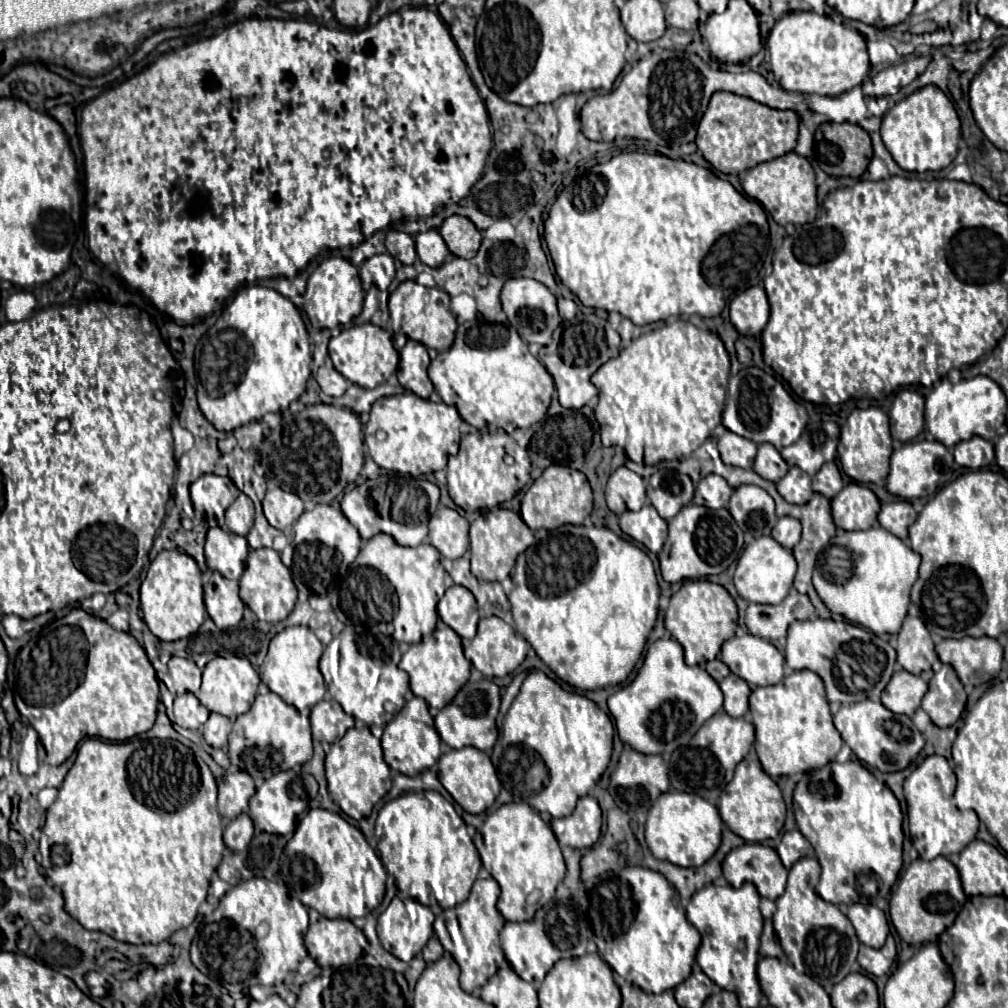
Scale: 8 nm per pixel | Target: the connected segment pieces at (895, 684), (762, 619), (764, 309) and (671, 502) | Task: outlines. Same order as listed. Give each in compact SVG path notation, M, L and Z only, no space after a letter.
M902 669L892 675L890 683L882 691L882 703L890 711L896 711L898 715L902 713L902 715L912 717L914 711L920 707L920 701L926 691L928 691L926 681Z
M792 589L788 597L778 605L760 605L750 603L746 609L746 625L752 635L760 635L762 639L784 639L786 629L792 621L812 619L814 605L808 595Z
M750 287L730 301L730 321L744 337L760 335L768 323L770 305L762 287Z
M658 469L648 483L646 495L662 519L672 519L680 507L690 505L694 497L694 483L688 475L672 469Z

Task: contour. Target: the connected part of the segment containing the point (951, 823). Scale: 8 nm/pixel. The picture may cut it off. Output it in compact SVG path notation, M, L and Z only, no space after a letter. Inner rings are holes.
M940 755L926 757L924 763L918 769L914 769L912 775L904 781L912 845L916 847L920 857L926 861L938 855L946 857L952 853L960 853L976 837L978 815L974 811L960 811L952 803L954 793L956 793L956 773L954 775L948 761Z

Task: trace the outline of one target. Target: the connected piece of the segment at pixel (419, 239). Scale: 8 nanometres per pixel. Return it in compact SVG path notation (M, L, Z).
M436 229L416 235L416 253L418 259L428 267L440 267L448 255L448 247L442 235Z

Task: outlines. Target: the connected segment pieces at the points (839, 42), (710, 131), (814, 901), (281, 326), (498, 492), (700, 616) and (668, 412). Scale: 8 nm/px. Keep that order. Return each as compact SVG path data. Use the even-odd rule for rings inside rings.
M792 11L778 19L768 35L768 51L772 73L786 91L838 95L858 87L870 73L864 37L814 11Z
M716 91L698 125L696 145L704 159L718 171L738 175L758 163L776 159L794 151L800 117L796 111L780 111L726 91Z
M804 857L790 869L786 891L776 899L776 913L772 917L774 931L780 945L798 973L812 977L828 993L840 979L844 979L856 963L858 937L850 919L832 903L824 901L816 893L816 883L820 877L820 863L814 857Z
M262 285L242 287L218 319L218 323L210 327L210 331L202 339L200 359L196 365L198 405L206 419L218 431L234 431L240 425L262 419L270 411L288 409L288 405L298 399L306 389L306 381L310 377L310 363L312 351L308 331L296 305L274 289Z
M538 422L532 424L528 429L516 428L511 434L506 433L503 429L492 433L476 429L474 433L463 435L458 455L450 457L447 462L447 487L452 501L458 507L462 507L466 513L472 513L478 509L490 509L494 505L510 501L531 480L531 460L527 451L528 446L523 447L523 449L520 447L514 439L515 432L516 436L518 434L522 436L524 432L523 437L526 442L522 442L522 445L529 445L530 439L537 432L535 430L541 428L542 424ZM506 454L513 456L514 463L512 465L502 461L502 457Z
M708 579L684 581L680 591L672 595L670 607L664 617L666 629L684 647L684 657L688 665L702 665L706 661L712 661L720 653L724 641L734 637L736 621L738 609L734 609L734 599L722 585L710 583Z
M676 321L672 325L664 325L660 329L640 335L632 341L630 347L622 349L616 359L604 363L592 377L592 383L600 389L596 421L600 425L602 443L622 447L634 463L644 463L644 451L652 447L654 451L650 451L650 457L654 457L656 461L688 457L698 445L702 445L710 437L712 429L720 425L728 389L728 373L730 359L716 333L698 329L688 321Z

